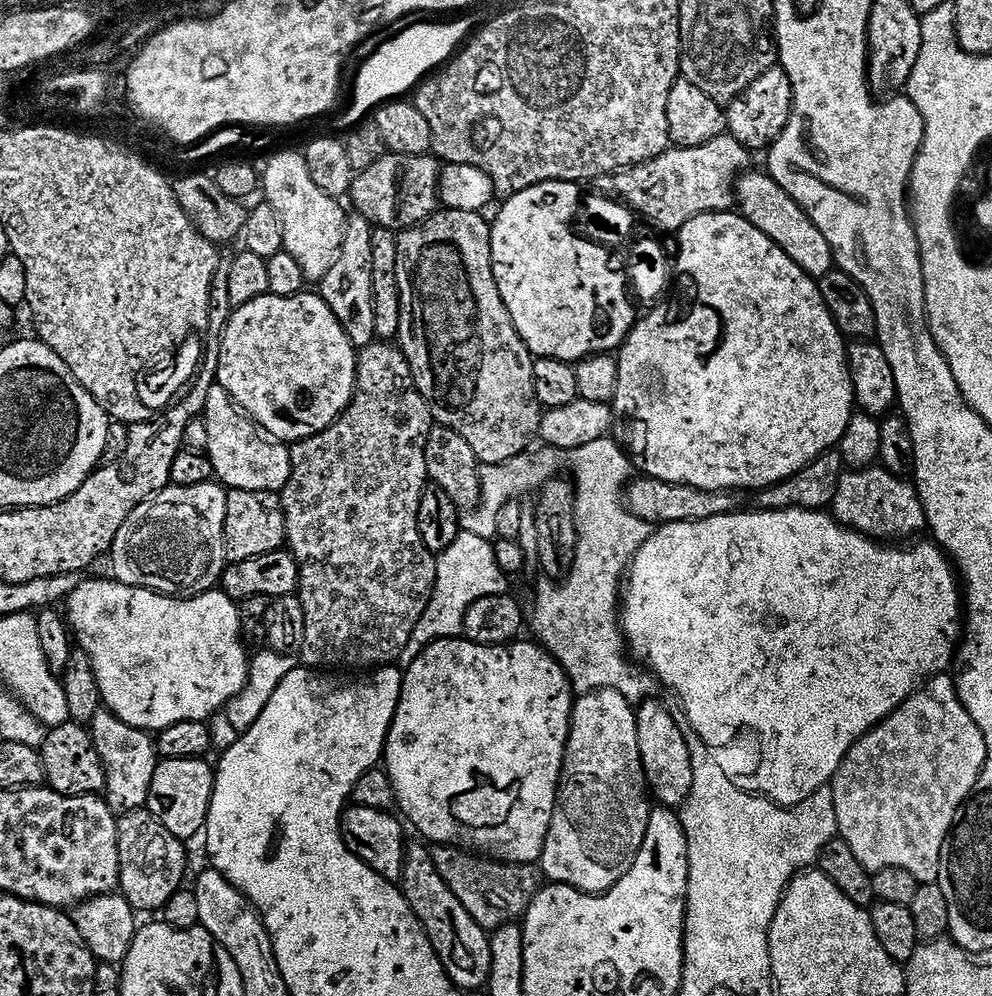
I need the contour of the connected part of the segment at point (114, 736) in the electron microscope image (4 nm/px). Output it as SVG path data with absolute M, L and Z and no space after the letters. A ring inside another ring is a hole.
M109 710L93 714L90 735L104 767L103 795L108 807L117 814L141 811L147 805L150 782L154 782L154 770L158 763L157 745L153 737L145 729L122 722Z

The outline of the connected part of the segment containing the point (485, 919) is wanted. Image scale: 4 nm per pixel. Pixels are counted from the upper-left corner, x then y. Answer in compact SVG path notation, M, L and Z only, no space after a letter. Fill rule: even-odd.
M451 846L433 847L431 854L434 866L438 866L438 874L442 874L454 898L458 898L458 902L468 911L474 923L485 930L497 930L519 921L542 887L537 869L530 864L505 864Z

